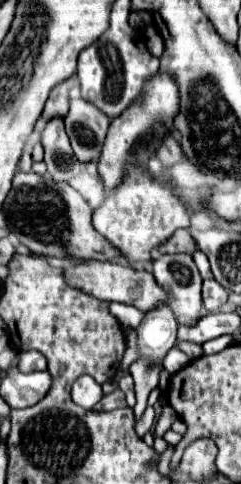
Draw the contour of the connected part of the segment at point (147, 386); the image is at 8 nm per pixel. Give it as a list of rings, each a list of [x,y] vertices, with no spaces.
[[[137,360],[137,364],[129,366],[129,374],[135,380],[135,396],[137,396],[137,404],[135,404],[135,418],[141,418],[145,406],[147,406],[147,396],[153,388],[157,388],[159,384],[159,368],[149,368],[147,360]]]

